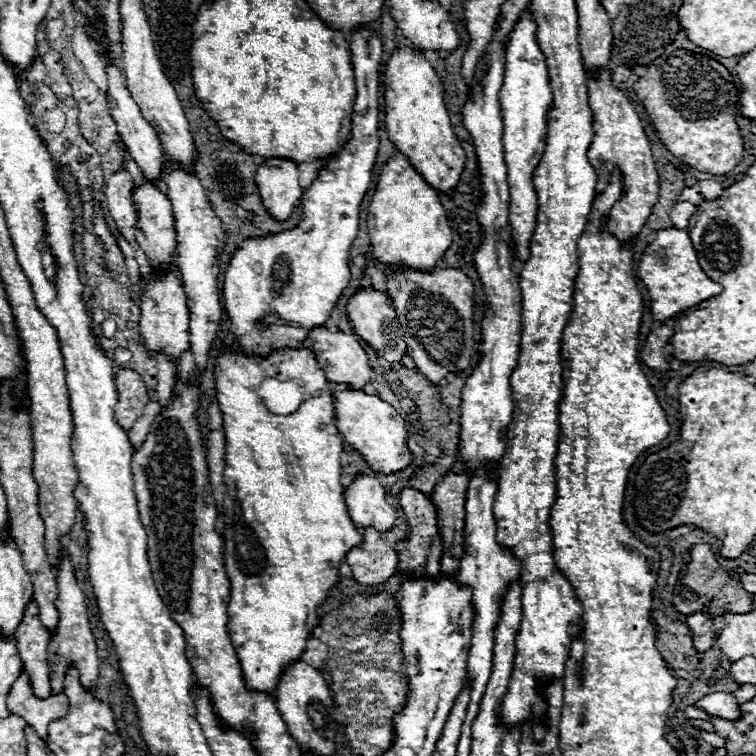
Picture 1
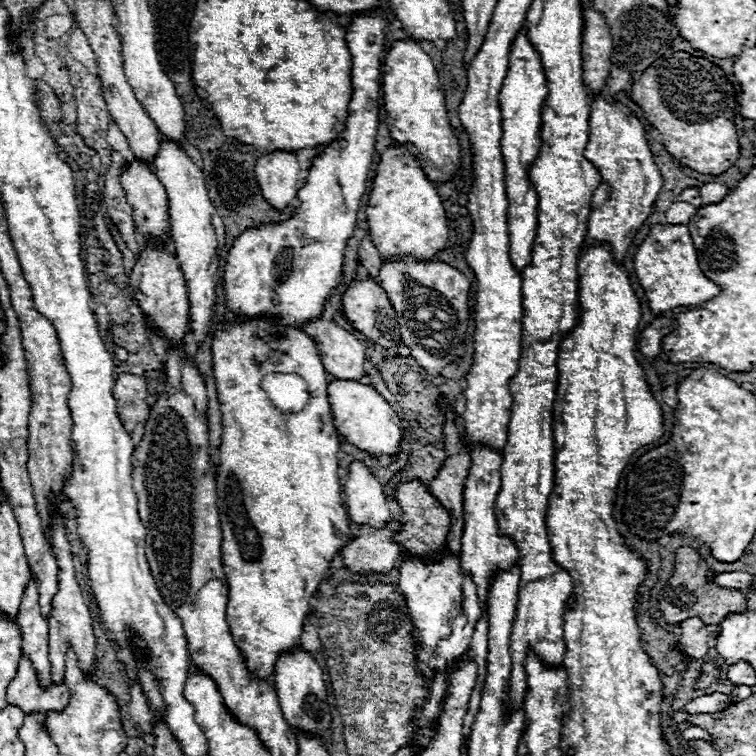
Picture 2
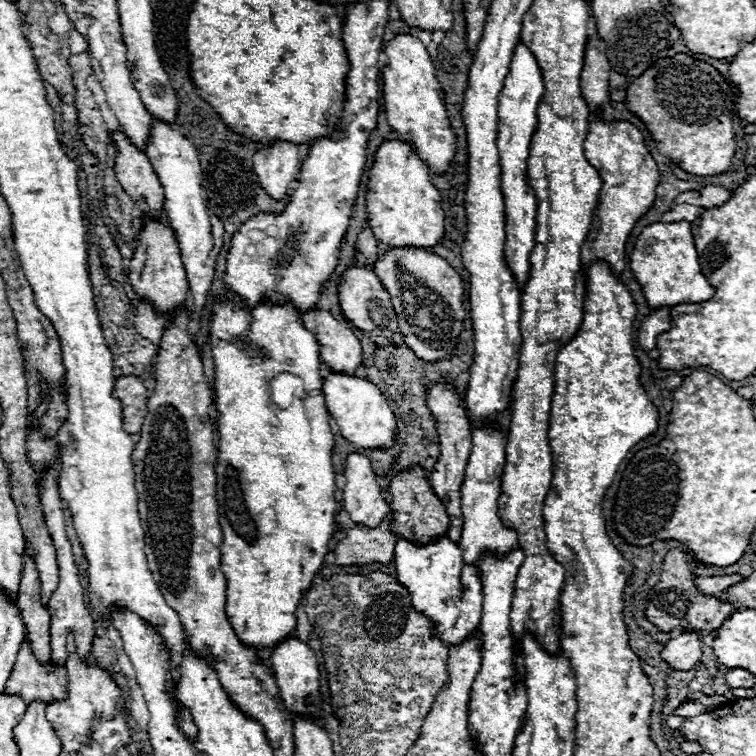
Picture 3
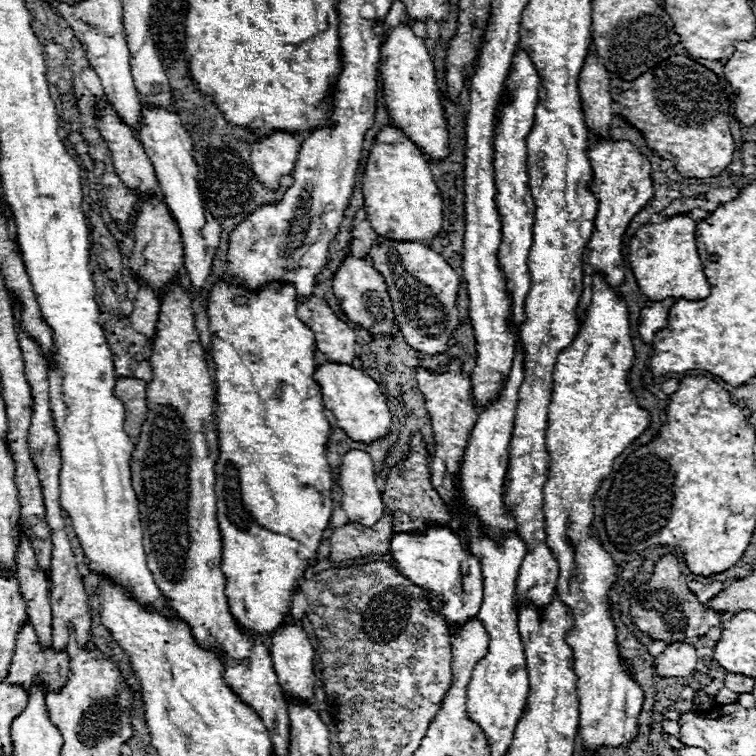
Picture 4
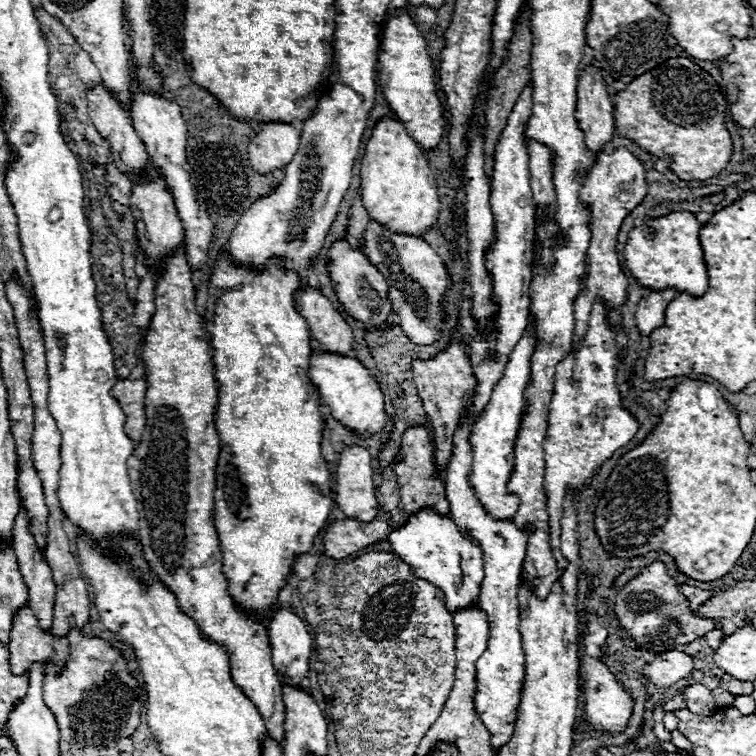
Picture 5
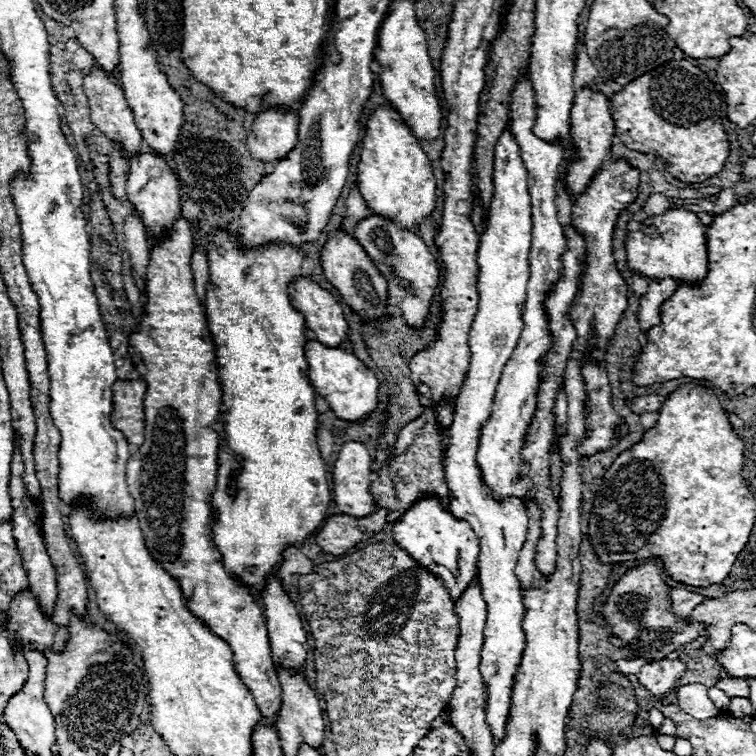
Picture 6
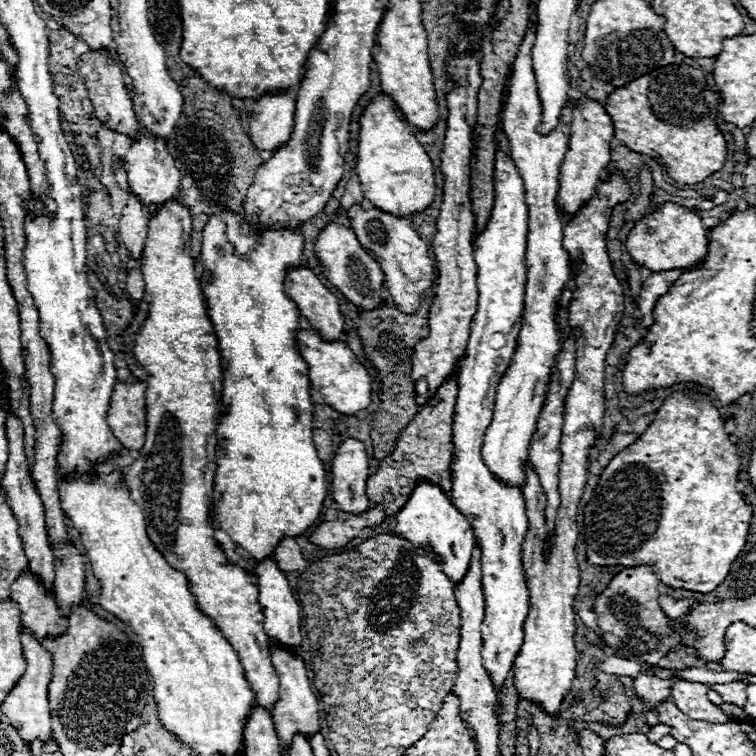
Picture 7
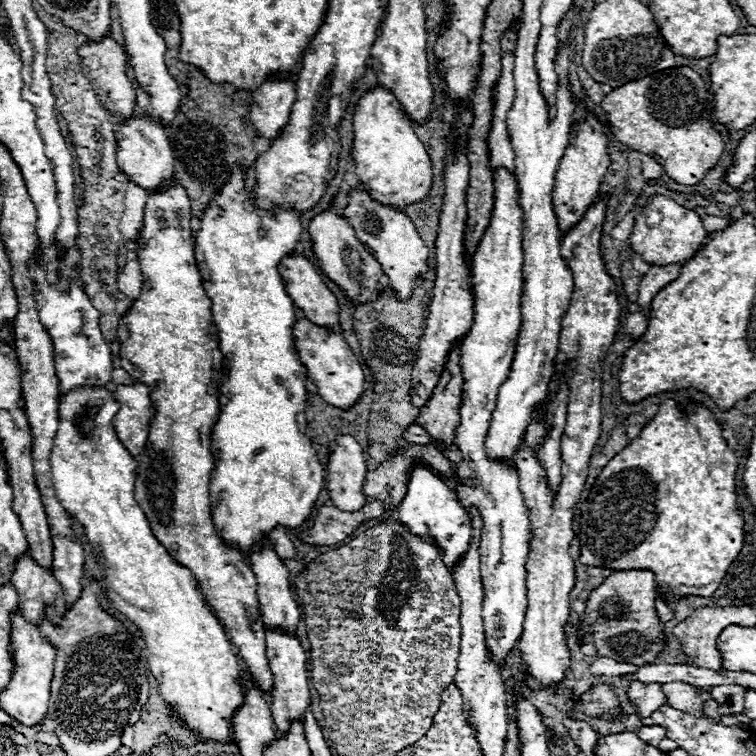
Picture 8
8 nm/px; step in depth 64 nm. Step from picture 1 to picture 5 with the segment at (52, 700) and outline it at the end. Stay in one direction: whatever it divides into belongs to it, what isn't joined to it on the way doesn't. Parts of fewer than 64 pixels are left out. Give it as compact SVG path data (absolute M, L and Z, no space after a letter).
M26 602L12 618L10 668L14 674L22 674L32 662L48 662L48 658L54 658L58 668L64 668L68 658L68 638L56 638L50 630L42 630Z

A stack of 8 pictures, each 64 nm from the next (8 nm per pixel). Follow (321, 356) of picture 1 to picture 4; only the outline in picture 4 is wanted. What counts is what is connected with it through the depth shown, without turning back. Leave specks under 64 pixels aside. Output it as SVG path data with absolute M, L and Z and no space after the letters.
M316 296L298 298L300 320L316 334L316 348L326 354L328 360L352 364L356 358L356 336L354 330L344 324L332 308Z

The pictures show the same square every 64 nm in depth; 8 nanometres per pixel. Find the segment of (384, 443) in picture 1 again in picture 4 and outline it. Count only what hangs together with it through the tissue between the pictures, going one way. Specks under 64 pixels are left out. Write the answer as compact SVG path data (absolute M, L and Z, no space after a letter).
M324 362L316 366L314 380L322 388L322 400L324 406L334 414L338 420L338 426L358 442L374 442L388 434L392 414L386 406L386 396L380 392L378 382L374 382L364 370L354 368L352 364L336 364L336 362Z

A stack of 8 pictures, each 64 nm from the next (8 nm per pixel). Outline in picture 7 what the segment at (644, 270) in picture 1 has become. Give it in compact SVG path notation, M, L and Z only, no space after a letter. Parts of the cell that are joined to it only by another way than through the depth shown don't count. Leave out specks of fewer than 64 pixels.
M664 202L644 218L640 218L626 238L626 248L636 264L650 268L652 272L672 268L694 268L706 256L708 230L696 212L674 202Z

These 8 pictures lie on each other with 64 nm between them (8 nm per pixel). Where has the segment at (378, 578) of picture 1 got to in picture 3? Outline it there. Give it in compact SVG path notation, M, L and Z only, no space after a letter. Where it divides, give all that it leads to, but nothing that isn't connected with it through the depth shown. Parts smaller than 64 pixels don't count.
M388 514L378 528L368 528L362 524L356 524L354 528L344 528L342 540L334 544L336 564L388 564L394 558L396 544L396 534L390 530L390 518L392 516Z

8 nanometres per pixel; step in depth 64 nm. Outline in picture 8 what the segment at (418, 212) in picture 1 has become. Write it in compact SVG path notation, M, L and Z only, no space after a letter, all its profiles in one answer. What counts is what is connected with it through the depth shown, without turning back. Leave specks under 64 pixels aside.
M382 86L366 90L354 106L352 128L352 158L356 164L356 174L372 198L394 208L404 208L406 204L418 202L428 194L432 184L432 164L396 96Z

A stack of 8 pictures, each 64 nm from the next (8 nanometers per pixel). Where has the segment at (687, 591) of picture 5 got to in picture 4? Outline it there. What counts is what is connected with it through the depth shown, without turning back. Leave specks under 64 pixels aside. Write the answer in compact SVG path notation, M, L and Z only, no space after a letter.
M688 582L688 588L692 590L692 594L696 596L696 600L700 600L700 604L706 604L712 596L716 596L726 584L722 582L712 582L712 584L702 584L702 582Z

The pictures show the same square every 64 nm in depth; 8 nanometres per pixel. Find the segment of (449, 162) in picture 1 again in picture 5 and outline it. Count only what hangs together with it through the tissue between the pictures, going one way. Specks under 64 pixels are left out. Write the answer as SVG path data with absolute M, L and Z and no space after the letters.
M408 6L400 16L390 16L384 26L380 50L378 50L378 82L382 86L384 98L390 104L390 110L402 120L408 134L422 146L434 148L444 136L444 116L442 104L436 96L436 70L428 54L426 40L410 18Z

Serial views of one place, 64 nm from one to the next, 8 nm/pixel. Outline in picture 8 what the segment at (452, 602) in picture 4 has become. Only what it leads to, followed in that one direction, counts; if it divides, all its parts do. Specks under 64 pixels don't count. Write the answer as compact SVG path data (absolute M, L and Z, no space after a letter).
M420 460L412 466L412 470L408 474L406 496L400 502L398 512L400 512L400 522L404 526L408 526L408 530L412 534L428 538L440 548L442 558L450 570L454 568L454 562L460 560L462 554L468 550L470 538L472 538L472 524L468 518L468 512L458 502L456 490L452 486L448 486L426 462Z

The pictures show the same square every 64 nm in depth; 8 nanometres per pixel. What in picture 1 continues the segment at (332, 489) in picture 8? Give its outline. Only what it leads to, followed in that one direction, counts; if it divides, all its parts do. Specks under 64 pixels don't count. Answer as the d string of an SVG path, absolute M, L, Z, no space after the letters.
M358 474L346 488L344 498L356 528L372 526L384 532L390 530L398 518L396 510L386 502L384 486L368 474Z

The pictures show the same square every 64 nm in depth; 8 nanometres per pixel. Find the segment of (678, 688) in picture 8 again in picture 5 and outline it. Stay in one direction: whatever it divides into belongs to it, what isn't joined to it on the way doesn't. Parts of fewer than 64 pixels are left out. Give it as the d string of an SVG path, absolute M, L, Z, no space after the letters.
M692 684L692 686L686 686L684 692L682 692L682 698L686 702L686 708L692 712L692 714L698 714L698 716L712 716L716 712L716 704L714 704L714 698L710 694L710 690L702 684Z

